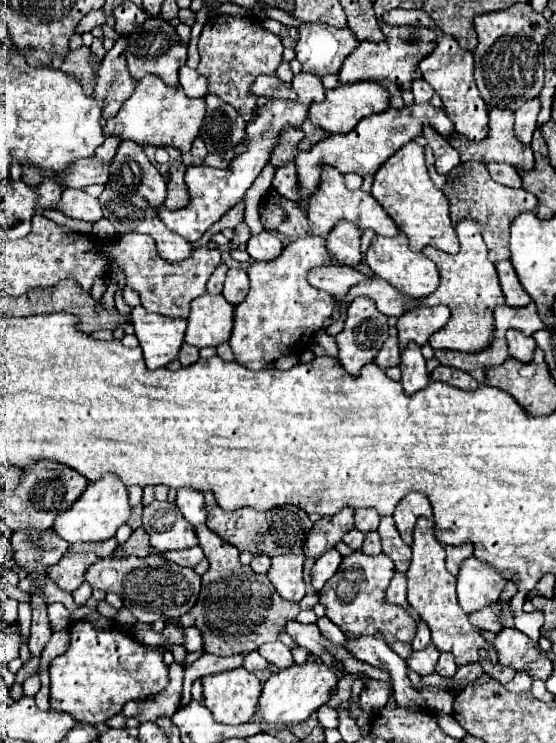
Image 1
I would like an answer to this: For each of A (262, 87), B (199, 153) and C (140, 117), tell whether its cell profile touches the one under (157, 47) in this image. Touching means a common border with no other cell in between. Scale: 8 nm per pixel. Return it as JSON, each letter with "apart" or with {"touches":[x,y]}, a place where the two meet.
{"A":"apart","B":"apart","C":{"touches":[158,77]}}

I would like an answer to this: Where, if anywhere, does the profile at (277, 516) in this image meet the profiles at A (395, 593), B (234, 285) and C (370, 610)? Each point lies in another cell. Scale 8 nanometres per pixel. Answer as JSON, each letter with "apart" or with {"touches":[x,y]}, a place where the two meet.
{"A":"apart","B":"apart","C":"apart"}

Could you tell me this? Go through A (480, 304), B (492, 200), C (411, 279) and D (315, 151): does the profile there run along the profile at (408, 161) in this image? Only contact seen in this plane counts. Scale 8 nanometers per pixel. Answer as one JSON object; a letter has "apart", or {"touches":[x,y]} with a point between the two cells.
{"A":{"touches":[443,249]},"B":{"touches":[448,208]},"C":{"touches":[407,242]},"D":{"touches":[380,166]}}

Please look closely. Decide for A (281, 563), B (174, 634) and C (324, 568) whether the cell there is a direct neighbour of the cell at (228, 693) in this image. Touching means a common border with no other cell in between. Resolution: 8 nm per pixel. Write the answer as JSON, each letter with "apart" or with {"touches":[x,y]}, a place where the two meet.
{"A":"apart","B":"apart","C":"apart"}

